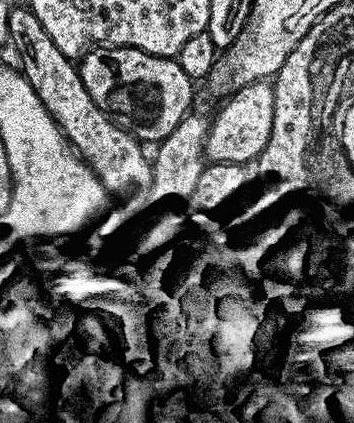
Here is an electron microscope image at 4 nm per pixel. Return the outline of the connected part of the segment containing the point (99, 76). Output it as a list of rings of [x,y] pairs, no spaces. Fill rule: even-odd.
[[[97,45],[80,56],[78,66],[86,93],[94,97],[107,115],[145,144],[159,145],[193,110],[194,80],[186,77],[175,58],[151,55],[133,47]]]

